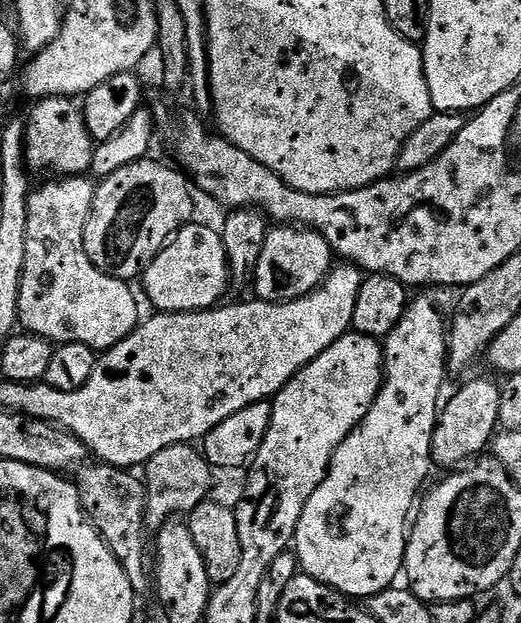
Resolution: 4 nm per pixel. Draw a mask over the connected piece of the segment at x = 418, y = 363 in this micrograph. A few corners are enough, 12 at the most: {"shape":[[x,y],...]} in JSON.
{"shape":[[414,309],[297,521],[302,574],[366,601],[433,471],[448,324]]}

